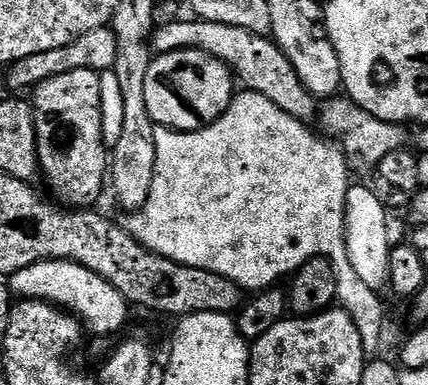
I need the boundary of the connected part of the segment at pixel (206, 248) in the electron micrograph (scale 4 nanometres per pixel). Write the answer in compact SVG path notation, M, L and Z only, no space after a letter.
M244 89L242 92L236 93L235 97L231 99L229 108L217 121L208 126L202 126L200 130L156 129L157 164L153 176L153 188L149 188L149 198L145 200L142 210L132 213L128 217L131 219L125 222L125 228L146 250L179 262L183 266L201 268L205 272L225 276L229 280L233 280L233 284L240 286L244 292L260 292L274 287L283 277L286 279L288 276L294 275L295 271L300 270L311 258L328 258L337 276L338 305L350 314L353 324L357 324L357 332L361 332L363 351L369 356L375 356L378 355L375 353L379 350L379 341L383 338L383 302L379 299L382 297L373 288L369 288L369 284L364 284L358 278L357 272L353 272L353 264L349 264L347 245L345 244L345 204L347 203L347 187L349 185L349 179L347 179L349 162L338 145L332 144L326 137L316 133L314 129L311 131L311 128L300 118L289 116L289 112L281 112L281 108L277 108L277 104L273 104L273 100L265 100L265 96Z

